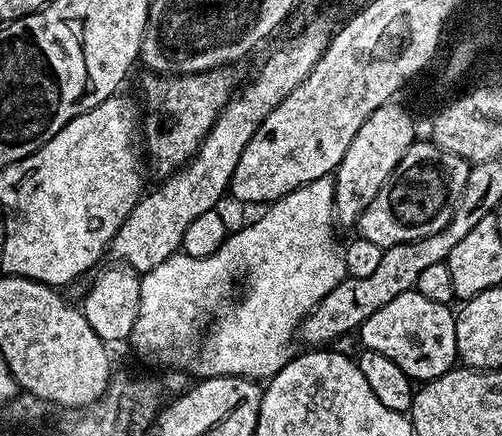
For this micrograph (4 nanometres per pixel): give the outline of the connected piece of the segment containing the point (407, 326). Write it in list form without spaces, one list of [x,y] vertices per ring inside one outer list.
[[[415,291],[398,295],[398,299],[390,299],[386,307],[378,307],[370,319],[366,319],[358,330],[361,346],[364,349],[373,349],[386,359],[394,359],[402,371],[411,377],[413,382],[423,383],[433,381],[436,377],[441,377],[443,373],[449,373],[457,364],[456,355],[456,313],[449,306],[442,303],[434,303],[434,299],[426,299],[426,295]]]

